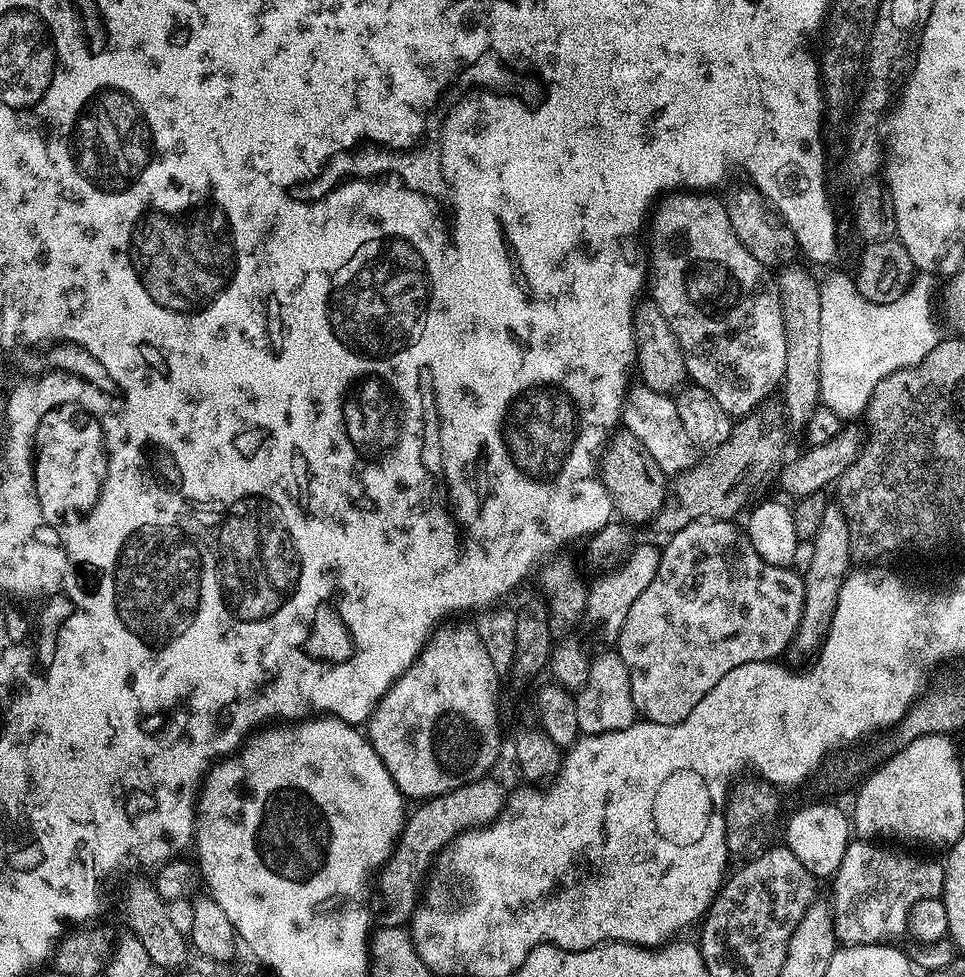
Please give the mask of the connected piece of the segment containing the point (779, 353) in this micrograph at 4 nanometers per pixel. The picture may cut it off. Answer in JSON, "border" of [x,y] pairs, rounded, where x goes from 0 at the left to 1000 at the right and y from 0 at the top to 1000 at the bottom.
{"border":[[[703,194],[689,200],[677,214],[672,236],[674,235],[674,252],[672,251],[672,287],[674,290],[674,303],[679,311],[694,330],[694,338],[705,351],[705,357],[709,359],[709,374],[713,380],[712,388],[716,392],[727,395],[727,399],[736,399],[740,403],[744,416],[752,420],[760,428],[770,428],[782,423],[783,418],[800,400],[809,396],[815,379],[815,338],[813,330],[810,328],[809,303],[803,286],[794,280],[794,272],[788,268],[768,249],[761,233],[756,228],[753,210],[738,201],[736,197],[724,197],[721,194]]]}

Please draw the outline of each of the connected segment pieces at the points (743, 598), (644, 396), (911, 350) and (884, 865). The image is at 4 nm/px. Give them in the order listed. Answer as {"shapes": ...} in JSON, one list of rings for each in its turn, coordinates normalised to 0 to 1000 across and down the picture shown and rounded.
{"shapes":[[[[720,532],[715,538],[711,538],[707,542],[695,546],[691,550],[692,558],[687,558],[684,574],[682,575],[682,588],[678,588],[678,596],[674,596],[674,600],[669,600],[669,604],[665,604],[665,609],[657,615],[657,620],[653,620],[653,628],[649,628],[649,637],[645,637],[645,645],[640,652],[640,666],[645,678],[649,678],[649,686],[653,690],[653,710],[657,714],[657,723],[660,730],[666,736],[674,739],[682,739],[683,741],[702,741],[707,739],[707,735],[711,735],[715,731],[715,727],[719,727],[719,723],[723,723],[723,719],[727,719],[727,714],[732,714],[732,710],[736,706],[740,706],[740,702],[744,702],[744,698],[748,698],[748,694],[752,694],[752,690],[756,690],[756,686],[761,686],[761,682],[773,682],[773,678],[790,678],[791,676],[804,676],[808,673],[816,663],[820,664],[823,659],[827,637],[831,631],[831,620],[833,619],[833,592],[820,580],[807,581],[798,575],[794,575],[785,567],[785,563],[781,563],[781,559],[777,555],[774,544],[770,539],[762,540],[764,537],[758,532]]],[[[666,391],[656,392],[647,406],[645,434],[653,444],[657,444],[657,448],[661,448],[661,452],[665,452],[665,456],[669,456],[669,461],[674,461],[674,469],[682,473],[689,485],[710,483],[717,478],[719,460],[715,448],[711,448],[707,428],[703,428],[703,416],[695,404],[675,398]]],[[[862,278],[849,288],[852,309],[852,362],[850,363],[850,414],[864,420],[872,432],[883,432],[894,427],[906,395],[933,377],[947,375],[968,358],[972,341],[970,328],[966,324],[966,291],[968,285],[963,278],[952,279],[945,291],[926,309],[902,309],[893,305],[886,286],[875,278]]],[[[890,858],[879,863],[877,878],[873,878],[873,886],[864,898],[864,941],[866,960],[872,967],[923,963],[923,958],[940,951],[943,927],[947,923],[977,914],[978,884],[944,876],[941,872],[944,871],[930,870],[924,866],[913,866]]]]}

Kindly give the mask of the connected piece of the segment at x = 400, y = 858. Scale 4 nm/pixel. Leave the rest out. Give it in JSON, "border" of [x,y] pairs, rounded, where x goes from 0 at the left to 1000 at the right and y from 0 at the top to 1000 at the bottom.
{"border":[[[511,796],[492,798],[490,802],[479,805],[475,809],[466,809],[449,819],[441,819],[430,824],[431,827],[422,832],[419,849],[415,859],[410,861],[400,883],[393,889],[389,898],[390,909],[394,912],[394,921],[398,924],[398,938],[401,949],[412,950],[422,947],[427,941],[427,933],[433,924],[433,914],[437,902],[447,889],[448,882],[454,873],[463,866],[477,852],[485,847],[494,847],[514,838],[514,834],[522,828],[524,807]]]}

